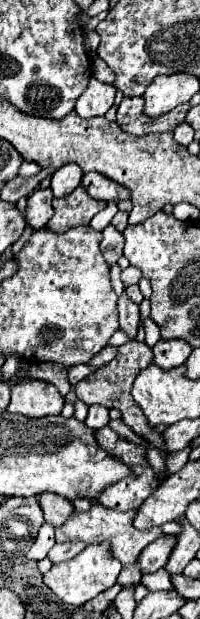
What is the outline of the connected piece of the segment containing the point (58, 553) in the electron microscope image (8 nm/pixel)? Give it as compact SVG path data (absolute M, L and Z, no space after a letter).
M83 542L55 544L55 546L49 550L47 558L49 558L51 562L65 562L65 560L69 560L69 558L75 558L83 548L85 548L85 544L83 544Z

